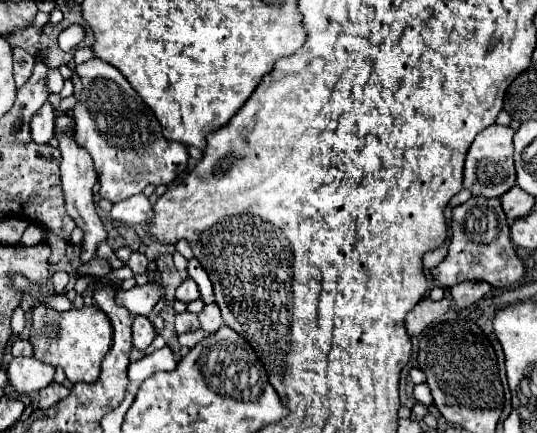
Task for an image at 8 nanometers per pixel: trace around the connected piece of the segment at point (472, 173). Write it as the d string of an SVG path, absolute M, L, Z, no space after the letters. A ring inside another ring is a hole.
M492 124L486 130L482 130L472 146L466 152L466 164L464 164L464 188L468 188L474 196L486 196L496 198L508 192L516 184L516 170L514 170L514 150L512 150L512 136L514 130L510 126Z

